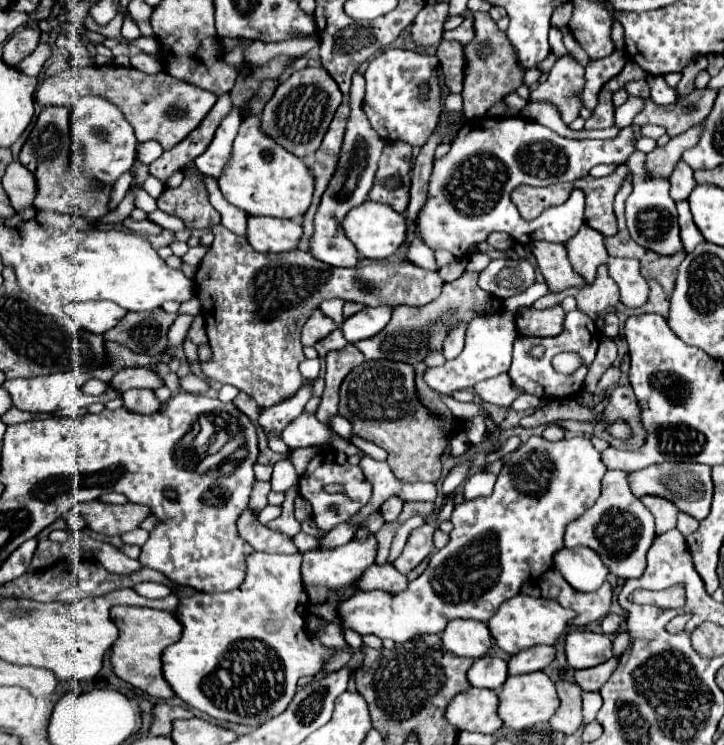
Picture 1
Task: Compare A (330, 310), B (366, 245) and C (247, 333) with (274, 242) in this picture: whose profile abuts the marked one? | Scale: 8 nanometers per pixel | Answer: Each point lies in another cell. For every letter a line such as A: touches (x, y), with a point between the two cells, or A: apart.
A: apart
B: apart
C: touches (267, 251)

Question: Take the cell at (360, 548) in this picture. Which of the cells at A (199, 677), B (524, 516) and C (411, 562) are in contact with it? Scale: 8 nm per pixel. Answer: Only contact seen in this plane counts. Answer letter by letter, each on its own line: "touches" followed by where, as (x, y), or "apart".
A: touches (302, 579)
B: touches (346, 596)
C: apart

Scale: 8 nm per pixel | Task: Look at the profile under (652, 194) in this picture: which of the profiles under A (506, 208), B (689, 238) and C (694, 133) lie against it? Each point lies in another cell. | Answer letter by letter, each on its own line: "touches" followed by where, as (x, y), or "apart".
A: touches (629, 157)
B: touches (678, 227)
C: touches (650, 170)

